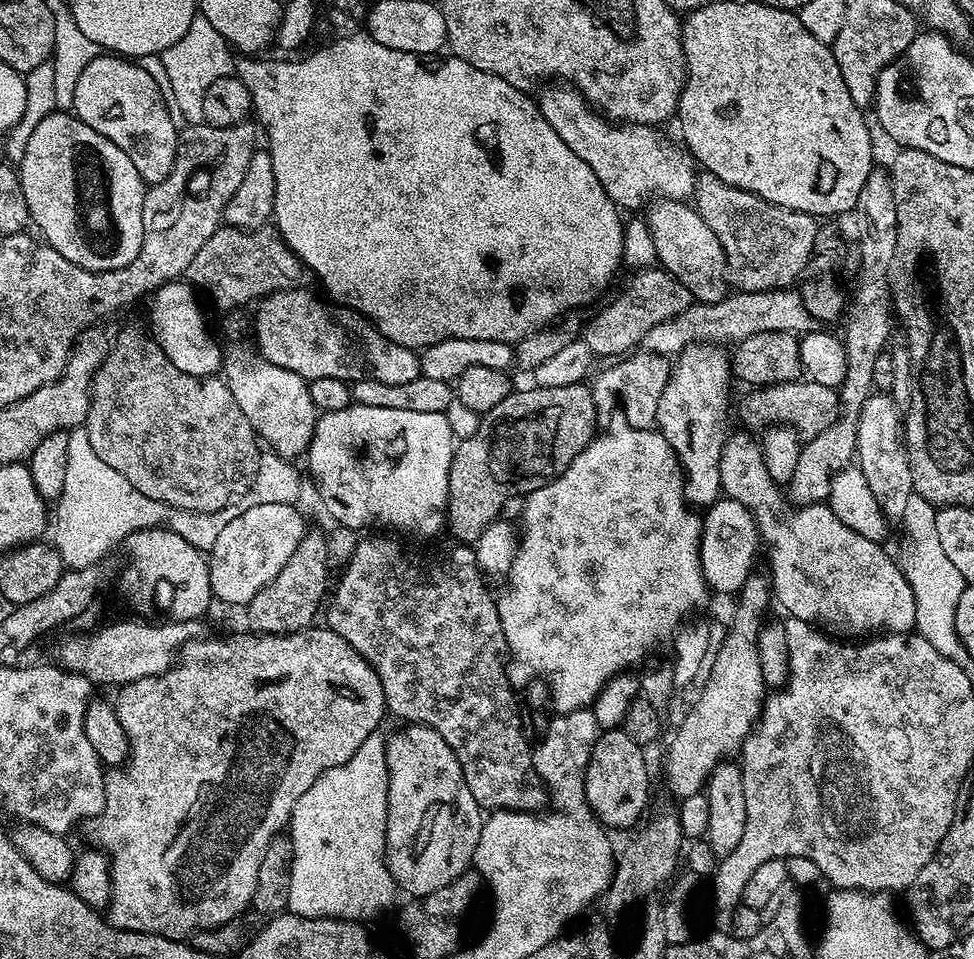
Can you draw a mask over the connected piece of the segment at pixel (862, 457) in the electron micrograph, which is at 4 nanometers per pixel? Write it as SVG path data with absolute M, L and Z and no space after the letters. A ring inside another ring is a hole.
M873 394L865 400L860 417L856 419L854 460L862 470L862 475L870 485L870 494L874 494L874 502L878 502L884 516L892 522L901 521L906 512L907 501L915 492L908 451L903 439L902 410L891 395Z

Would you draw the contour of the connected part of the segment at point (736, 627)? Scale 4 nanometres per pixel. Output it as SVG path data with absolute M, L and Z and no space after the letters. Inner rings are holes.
M752 574L741 586L735 600L736 617L732 624L727 625L725 641L715 659L714 670L705 686L699 689L696 705L685 714L684 721L677 726L668 744L668 788L676 798L705 791L712 771L743 749L745 738L754 730L764 708L766 685L758 656L758 634L768 600L770 604L769 577Z

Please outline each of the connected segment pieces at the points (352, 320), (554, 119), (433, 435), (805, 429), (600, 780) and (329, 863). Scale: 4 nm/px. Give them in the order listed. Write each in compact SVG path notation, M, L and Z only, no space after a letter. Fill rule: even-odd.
M307 287L286 288L263 297L255 305L254 344L263 359L309 382L318 378L338 378L349 382L390 382L390 386L398 386L402 382L414 382L414 378L421 376L420 358L413 349L391 344L353 308L337 306L324 298L319 300L308 291Z
M571 86L563 87L548 88L538 96L540 113L554 126L558 138L598 174L598 182L621 209L643 209L650 198L684 202L695 193L698 172L683 147L667 144L656 134L657 129L647 124L609 122L582 93Z
M353 402L348 408L325 412L317 419L316 429L312 435L312 445L308 447L306 461L308 460L308 472L316 483L316 492L324 503L324 508L336 519L337 525L345 528L372 528L377 524L377 529L401 528L404 532L417 532L420 536L432 536L439 528L443 529L446 524L448 511L448 479L450 478L450 462L454 451L454 437L450 423L447 422L445 413L418 414L418 410L382 410L382 406L362 406Z
M809 378L760 386L749 392L752 393L740 404L740 416L752 430L767 430L776 425L786 425L801 437L811 438L829 428L842 415L839 391L830 386L819 385Z
M604 730L597 735L586 766L584 793L592 815L601 825L612 829L641 823L640 815L648 804L648 764L644 761L644 752L642 745L623 730Z
M374 734L354 750L354 758L326 770L292 808L292 869L287 911L295 912L297 916L329 916L332 920L368 922L371 916L390 907L392 899L398 896L398 889L384 856L387 813L386 740L383 735Z

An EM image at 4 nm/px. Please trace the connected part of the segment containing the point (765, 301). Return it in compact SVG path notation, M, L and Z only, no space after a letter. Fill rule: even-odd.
M795 287L771 288L765 292L741 292L736 290L725 296L724 299L719 300L717 304L693 302L686 310L682 310L682 314L678 314L666 322L654 326L654 330L650 330L650 334L646 334L643 347L647 351L655 352L659 356L675 358L691 344L699 344L701 342L711 342L716 346L724 346L724 343L729 340L729 345L735 346L741 340L750 338L752 334L766 334L767 332L795 332L797 334L804 334L810 328L808 316L810 317L810 309L804 303L803 295Z

